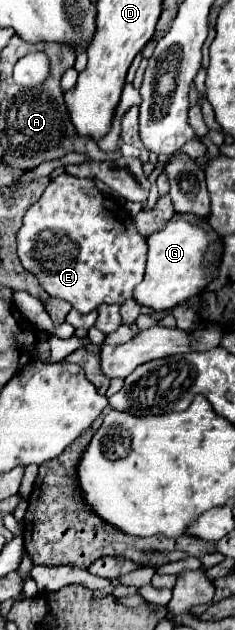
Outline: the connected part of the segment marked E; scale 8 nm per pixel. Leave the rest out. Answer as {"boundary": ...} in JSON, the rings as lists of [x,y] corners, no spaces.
{"boundary":[[[61,174],[57,176],[55,180],[51,180],[51,184],[45,188],[41,200],[37,200],[37,204],[33,204],[33,208],[29,208],[29,212],[25,214],[25,220],[23,220],[23,226],[21,230],[17,232],[17,254],[19,254],[19,260],[21,264],[37,276],[41,288],[51,294],[53,298],[61,298],[61,300],[67,300],[75,310],[83,312],[83,314],[89,314],[91,310],[97,310],[101,304],[123,304],[125,300],[133,298],[133,288],[143,280],[143,272],[145,272],[145,260],[147,260],[147,242],[145,238],[139,236],[132,219],[123,212],[123,210],[111,210],[107,208],[105,204],[105,196],[97,190],[95,182],[91,178],[77,178],[77,176],[71,176],[71,174]]]}

